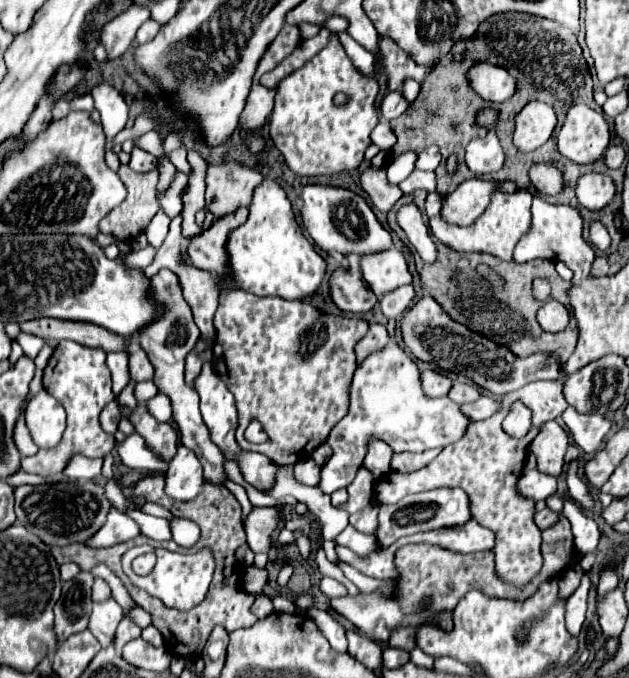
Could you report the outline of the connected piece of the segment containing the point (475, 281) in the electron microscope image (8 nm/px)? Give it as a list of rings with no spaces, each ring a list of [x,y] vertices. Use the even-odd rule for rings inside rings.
[[[403,195],[394,207],[388,212],[387,221],[390,227],[398,233],[398,237],[407,245],[415,255],[416,269],[419,277],[422,277],[422,287],[428,289],[428,293],[442,305],[442,309],[446,309],[446,313],[456,319],[458,323],[470,327],[472,331],[492,339],[494,343],[508,347],[514,355],[518,357],[526,357],[532,353],[546,353],[546,355],[558,355],[558,365],[560,371],[566,375],[564,365],[568,361],[568,357],[572,355],[576,341],[578,341],[578,327],[576,327],[576,319],[570,310],[570,325],[560,331],[560,333],[546,333],[538,321],[536,321],[536,311],[540,307],[540,303],[534,299],[532,295],[532,281],[534,277],[542,277],[542,279],[550,279],[551,295],[553,299],[570,307],[568,302],[568,291],[572,287],[572,281],[560,279],[560,275],[554,269],[552,261],[546,259],[536,259],[536,261],[528,261],[528,263],[502,263],[498,257],[494,257],[486,253],[472,253],[469,255],[460,255],[448,247],[444,247],[438,241],[438,257],[434,263],[424,265],[425,263],[417,256],[415,249],[406,239],[404,231],[398,227],[396,216],[398,207],[402,207],[414,200]],[[478,263],[486,263],[492,269],[496,269],[504,279],[506,279],[506,287],[502,291],[492,291],[492,287],[476,273],[476,265]]]

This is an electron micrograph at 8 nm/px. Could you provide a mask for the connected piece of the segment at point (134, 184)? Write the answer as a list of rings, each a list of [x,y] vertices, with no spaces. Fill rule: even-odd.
[[[120,165],[118,175],[122,183],[126,183],[128,197],[122,205],[112,209],[100,223],[100,231],[106,235],[114,235],[118,241],[130,241],[136,239],[144,229],[150,225],[152,217],[158,213],[158,201],[156,201],[156,185],[158,185],[158,169],[152,169],[148,173],[134,173],[128,165]]]

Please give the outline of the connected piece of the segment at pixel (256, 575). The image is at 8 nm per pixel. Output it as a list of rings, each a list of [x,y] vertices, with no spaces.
[[[250,565],[242,567],[242,589],[246,593],[260,593],[262,587],[266,585],[266,581],[268,581],[266,571],[250,567]]]

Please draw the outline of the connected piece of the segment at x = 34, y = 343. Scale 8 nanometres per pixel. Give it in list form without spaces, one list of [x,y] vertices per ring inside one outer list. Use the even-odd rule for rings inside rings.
[[[20,333],[20,335],[16,337],[16,341],[18,341],[20,347],[24,349],[24,353],[26,353],[28,357],[32,357],[32,359],[38,355],[38,351],[40,351],[42,345],[44,345],[42,339],[38,339],[38,337],[30,335],[30,333]]]

